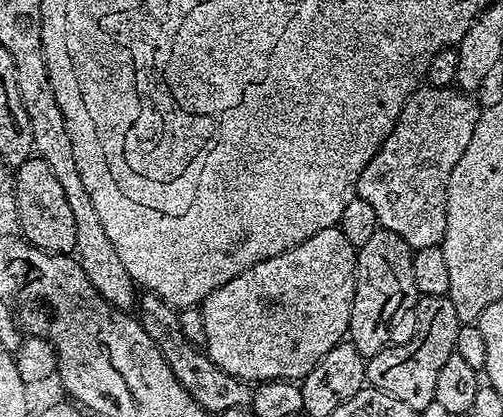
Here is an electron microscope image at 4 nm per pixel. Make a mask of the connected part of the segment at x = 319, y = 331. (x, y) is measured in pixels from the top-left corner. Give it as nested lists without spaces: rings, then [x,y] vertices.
[[[337,226],[323,228],[323,232],[315,232],[315,236],[303,240],[303,244],[295,244],[295,248],[287,248],[287,252],[279,256],[249,266],[200,302],[205,353],[223,372],[250,384],[276,378],[304,378],[349,333],[356,267],[357,250],[347,244],[347,236],[343,236]]]

